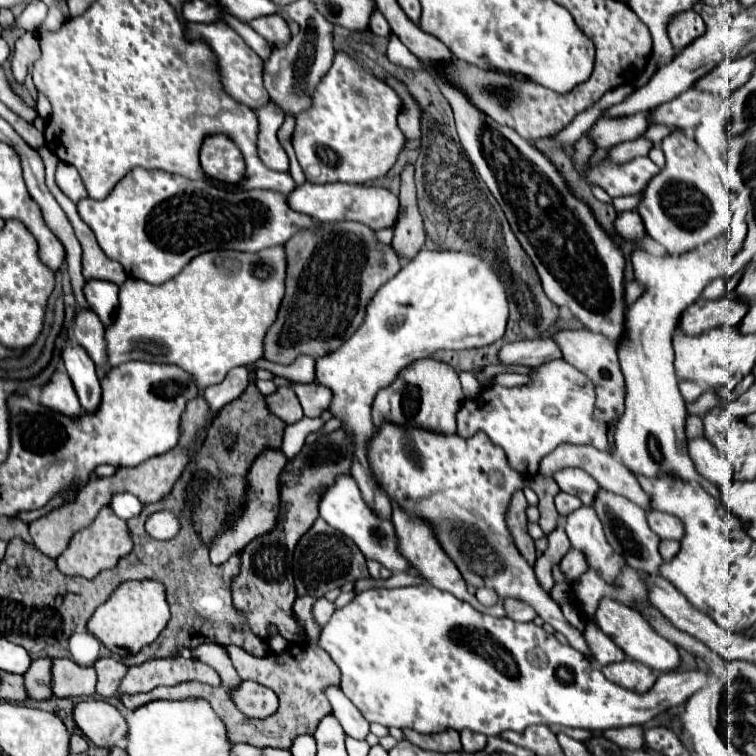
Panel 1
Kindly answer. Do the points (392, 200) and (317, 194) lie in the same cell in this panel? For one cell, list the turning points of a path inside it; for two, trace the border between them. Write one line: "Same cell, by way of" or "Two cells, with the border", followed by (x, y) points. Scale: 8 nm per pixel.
Same cell, by way of (327, 194)

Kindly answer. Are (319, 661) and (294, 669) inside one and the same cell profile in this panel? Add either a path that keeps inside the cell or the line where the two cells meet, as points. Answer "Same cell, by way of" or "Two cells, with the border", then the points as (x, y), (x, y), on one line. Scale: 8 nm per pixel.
Same cell, by way of (314, 668), (307, 680)

